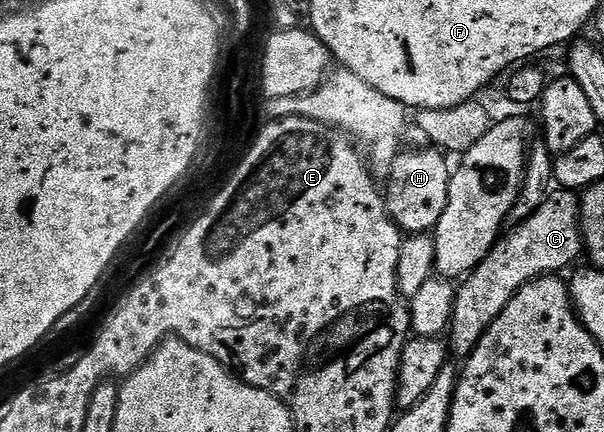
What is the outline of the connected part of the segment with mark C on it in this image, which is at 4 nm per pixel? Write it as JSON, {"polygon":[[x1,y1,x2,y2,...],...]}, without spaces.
{"polygon":[[557,187,549,191,546,202,542,202,542,206,538,206,538,210,530,214,530,218,521,220,512,226,512,229,510,228,497,240,492,247,492,253,474,271,463,277,462,283,457,287,450,329,450,337,452,336,450,352,453,357,467,358,473,352,482,334,486,334,486,330,496,321,498,314,506,310,510,298,514,298,514,294,523,284,527,284,529,280,536,280,540,276,563,273,563,268,570,267,579,256,581,259,584,252,584,239,580,233,580,201,577,193,571,192,568,188]]}

